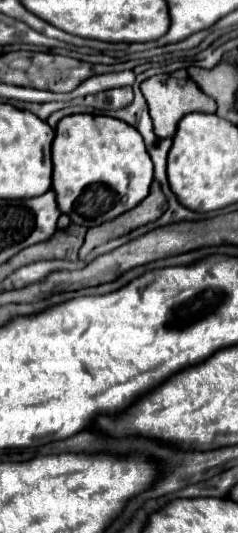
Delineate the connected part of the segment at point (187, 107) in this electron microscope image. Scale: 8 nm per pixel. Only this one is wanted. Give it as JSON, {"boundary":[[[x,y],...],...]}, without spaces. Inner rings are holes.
{"boundary":[[[174,72],[174,74],[168,74],[168,76],[152,76],[152,78],[144,80],[140,88],[142,88],[142,94],[146,96],[150,116],[152,116],[152,122],[154,122],[154,132],[156,132],[158,138],[172,138],[180,118],[190,114],[190,112],[204,112],[204,114],[216,112],[214,98],[206,96],[194,84],[194,80],[190,80],[190,76],[186,76],[184,72]]]}

